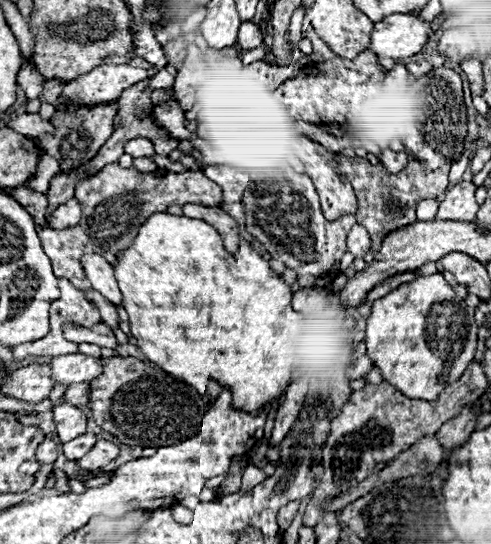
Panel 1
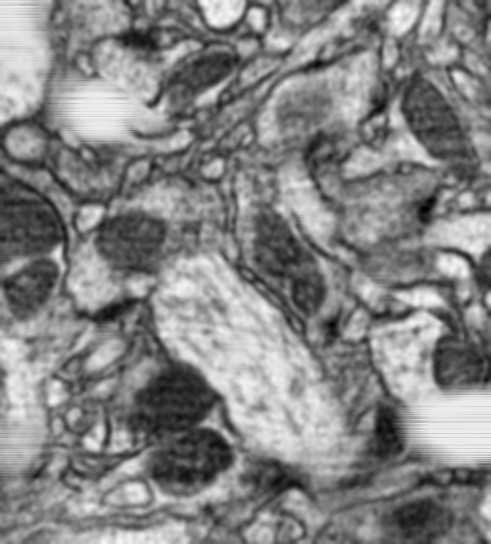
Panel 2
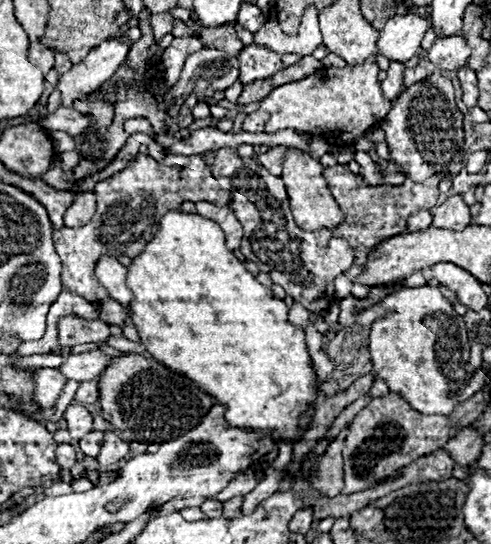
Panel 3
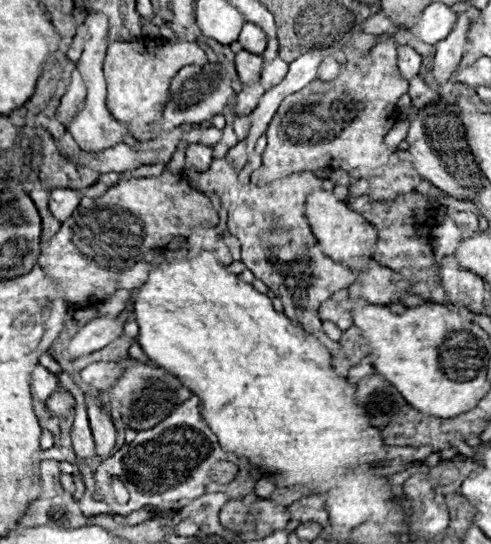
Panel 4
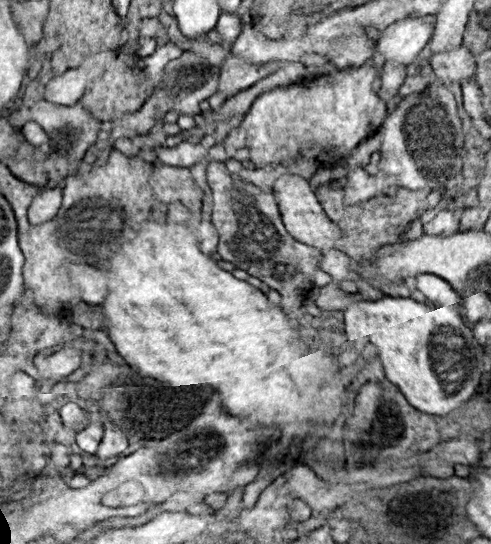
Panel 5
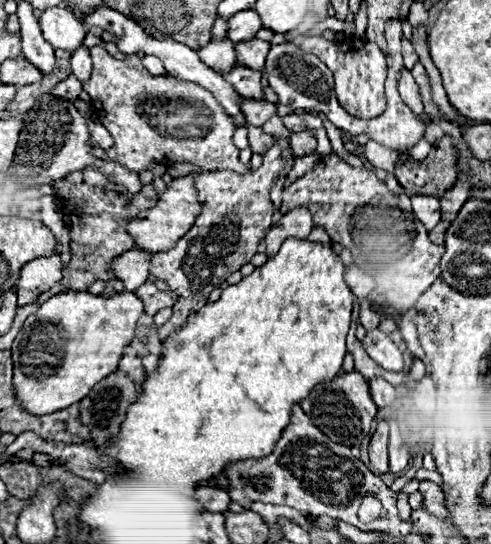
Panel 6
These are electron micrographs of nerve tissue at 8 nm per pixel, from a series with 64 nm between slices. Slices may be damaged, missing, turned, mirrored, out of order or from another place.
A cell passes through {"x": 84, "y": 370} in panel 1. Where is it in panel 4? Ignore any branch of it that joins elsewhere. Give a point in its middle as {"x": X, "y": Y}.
{"x": 102, "y": 332}

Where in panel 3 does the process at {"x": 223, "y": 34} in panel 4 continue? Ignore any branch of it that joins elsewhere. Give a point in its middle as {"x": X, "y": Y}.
{"x": 217, "y": 1}

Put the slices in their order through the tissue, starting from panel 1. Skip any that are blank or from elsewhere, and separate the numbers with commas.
1, 3, 5, 2, 6, 4

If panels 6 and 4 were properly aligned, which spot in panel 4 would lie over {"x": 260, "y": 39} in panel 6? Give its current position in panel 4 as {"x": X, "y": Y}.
{"x": 240, "y": 50}

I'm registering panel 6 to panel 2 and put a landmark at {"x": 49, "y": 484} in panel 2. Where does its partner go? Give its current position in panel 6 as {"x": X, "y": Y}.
{"x": 434, "y": 508}

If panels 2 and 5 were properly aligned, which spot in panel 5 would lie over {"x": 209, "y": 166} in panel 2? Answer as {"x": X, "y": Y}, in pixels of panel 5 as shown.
{"x": 174, "y": 151}

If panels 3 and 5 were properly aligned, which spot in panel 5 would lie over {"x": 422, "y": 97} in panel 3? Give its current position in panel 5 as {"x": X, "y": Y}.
{"x": 421, "y": 104}

